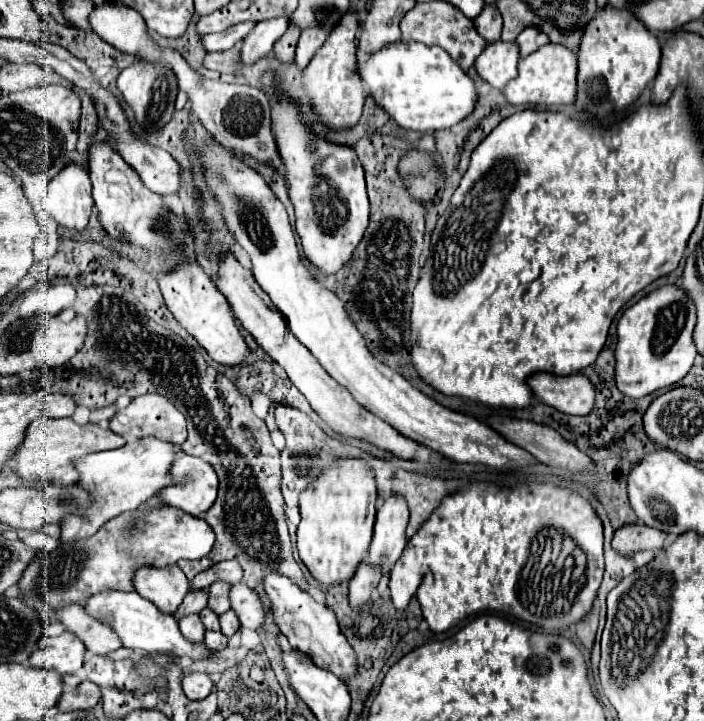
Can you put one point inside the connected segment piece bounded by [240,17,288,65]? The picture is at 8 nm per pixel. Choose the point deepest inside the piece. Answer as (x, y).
(259, 42)

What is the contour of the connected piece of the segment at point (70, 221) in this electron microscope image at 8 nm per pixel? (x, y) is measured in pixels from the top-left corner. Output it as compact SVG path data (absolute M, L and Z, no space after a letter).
M72 163L50 181L44 207L60 227L82 233L94 209L90 191L92 183L88 171Z

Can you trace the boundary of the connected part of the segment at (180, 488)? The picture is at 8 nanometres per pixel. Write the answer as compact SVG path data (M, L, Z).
M184 455L174 463L170 473L176 483L160 491L166 505L178 507L190 515L202 515L214 505L218 475L210 463Z

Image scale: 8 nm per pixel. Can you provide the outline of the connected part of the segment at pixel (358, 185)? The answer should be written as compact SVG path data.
M264 75L264 93L272 101L272 129L276 133L276 143L280 157L286 167L286 179L288 179L288 195L290 201L294 203L296 209L296 233L300 235L304 255L306 259L322 273L322 275L332 275L340 271L354 255L354 249L358 247L366 227L368 227L368 217L370 217L370 205L368 205L368 195L366 195L366 183L364 183L364 171L362 165L350 147L340 147L326 143L324 139L318 139L314 133L310 133L298 119L296 105L282 97L276 89L270 87L272 75Z

